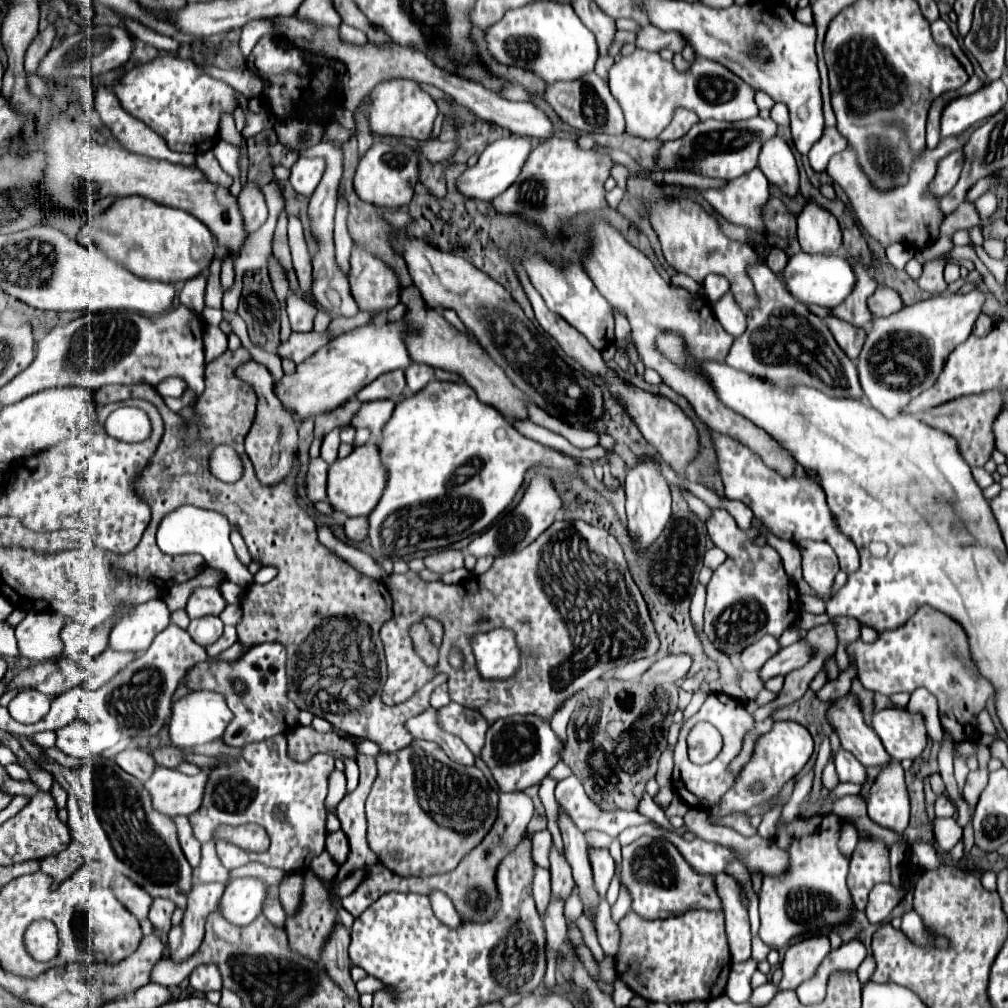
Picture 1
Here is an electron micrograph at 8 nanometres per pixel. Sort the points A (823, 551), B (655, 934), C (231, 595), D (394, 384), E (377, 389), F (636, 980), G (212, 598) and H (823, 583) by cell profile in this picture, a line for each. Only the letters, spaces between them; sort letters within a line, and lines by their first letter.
A H
B F
C
D E
G

